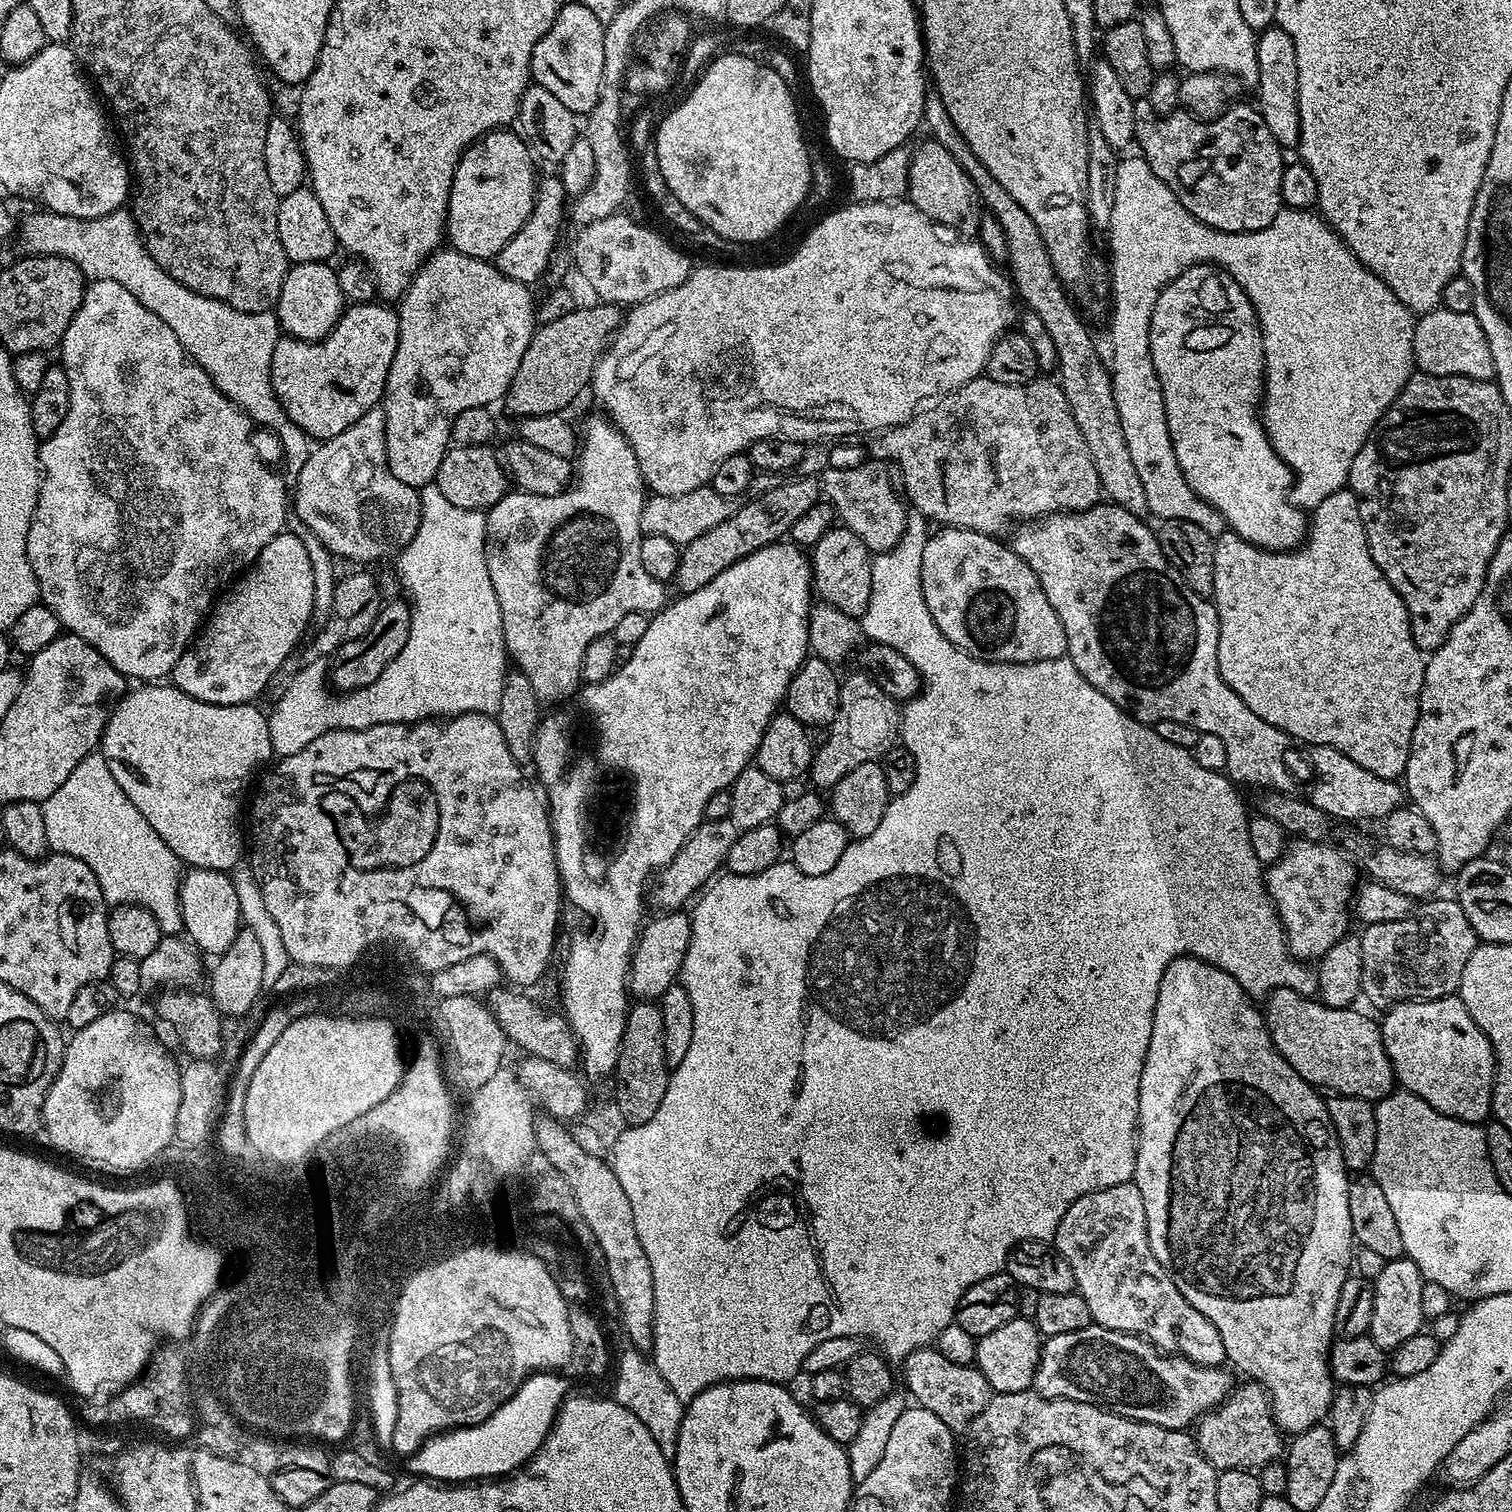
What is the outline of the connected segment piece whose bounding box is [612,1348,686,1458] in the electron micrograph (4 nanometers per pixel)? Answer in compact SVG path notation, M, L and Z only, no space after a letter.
M628 1348L614 1368L614 1392L612 1398L624 1408L628 1408L649 1430L654 1442L664 1456L673 1457L677 1448L678 1431L684 1417L685 1403L680 1400L670 1384L666 1382L651 1359L639 1349Z

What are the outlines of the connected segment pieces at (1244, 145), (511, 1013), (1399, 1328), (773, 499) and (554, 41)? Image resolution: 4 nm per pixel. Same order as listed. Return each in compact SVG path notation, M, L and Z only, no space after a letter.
M1235 105L1211 122L1198 120L1183 110L1168 115L1144 112L1136 115L1139 155L1170 186L1191 216L1223 232L1253 232L1274 222L1282 207L1280 191L1286 157L1266 127L1259 107Z
M499 986L487 993L486 1003L494 1018L498 1018L498 1026L502 1026L505 1037L512 1040L521 1048L521 1053L546 1058L546 1062L554 1062L554 1066L575 1069L580 1060L580 1044L576 1040L576 1035L572 1033L572 1027L568 1025L567 1019L559 1011L547 1012L544 1008L539 1008L528 996L523 996L523 991L513 990L508 986Z
M1401 1258L1385 1263L1372 1284L1373 1310L1367 1330L1377 1346L1393 1350L1422 1331L1426 1324L1422 1314L1422 1286L1425 1283L1424 1275L1413 1260Z
M810 476L789 479L792 478L785 479L782 484L775 486L772 490L759 493L752 498L756 500L750 501L749 504L741 503L734 515L726 518L724 522L714 526L713 529L706 530L704 534L694 538L689 544L683 545L680 553L680 565L674 577L674 584L680 587L681 593L702 590L702 586L706 586L706 582L714 582L714 578L718 578L718 574L722 574L722 570L734 566L734 562L754 554L754 550L765 548L767 544L783 541L791 533L794 522L798 522L798 518L802 518L802 514L806 514L806 510L810 510L810 506L821 503L822 489L819 479Z
M566 2L558 18L554 18L554 26L546 30L532 51L531 79L577 114L591 112L600 97L604 25L605 21L594 18L594 13L586 10L586 6Z

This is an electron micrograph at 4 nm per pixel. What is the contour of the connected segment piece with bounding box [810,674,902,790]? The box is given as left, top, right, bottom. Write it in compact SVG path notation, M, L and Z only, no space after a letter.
M859 675L843 677L838 694L838 714L834 714L834 722L828 725L828 737L822 746L813 751L810 777L817 789L831 790L843 776L854 770L854 766L879 761L897 743L902 715L897 701L887 696L871 676Z

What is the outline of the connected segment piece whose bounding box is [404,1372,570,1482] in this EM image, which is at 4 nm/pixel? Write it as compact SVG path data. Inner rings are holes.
M533 1373L490 1418L468 1428L437 1433L404 1464L412 1474L436 1482L468 1482L504 1476L527 1463L540 1448L569 1393L569 1381L559 1373Z

